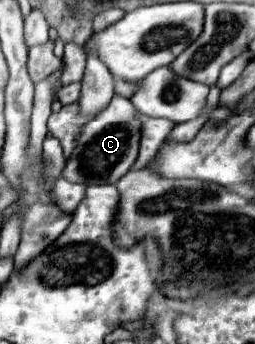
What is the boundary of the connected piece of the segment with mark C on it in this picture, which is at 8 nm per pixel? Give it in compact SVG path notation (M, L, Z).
M115 95L105 111L93 117L81 131L77 139L77 147L73 149L67 165L63 169L63 177L71 183L83 185L113 185L117 183L137 161L139 157L139 141L141 141L141 121L139 111L131 105L129 99Z

